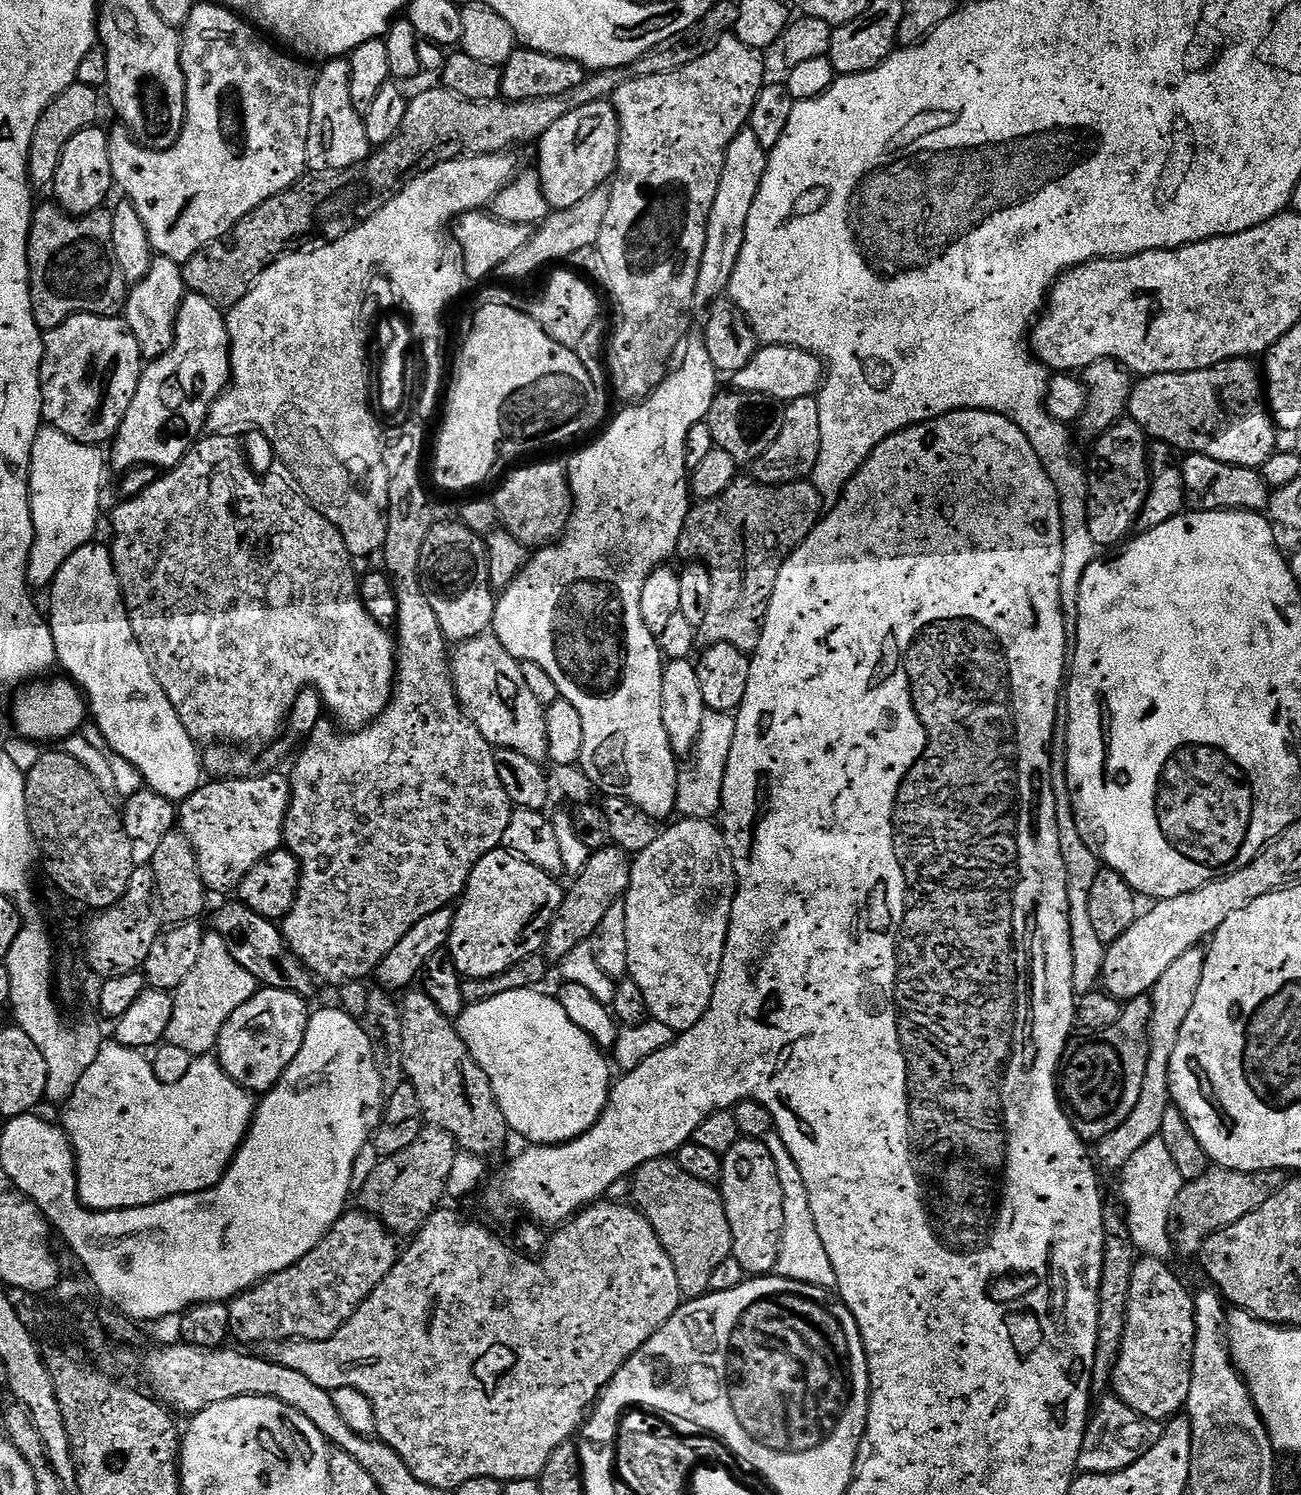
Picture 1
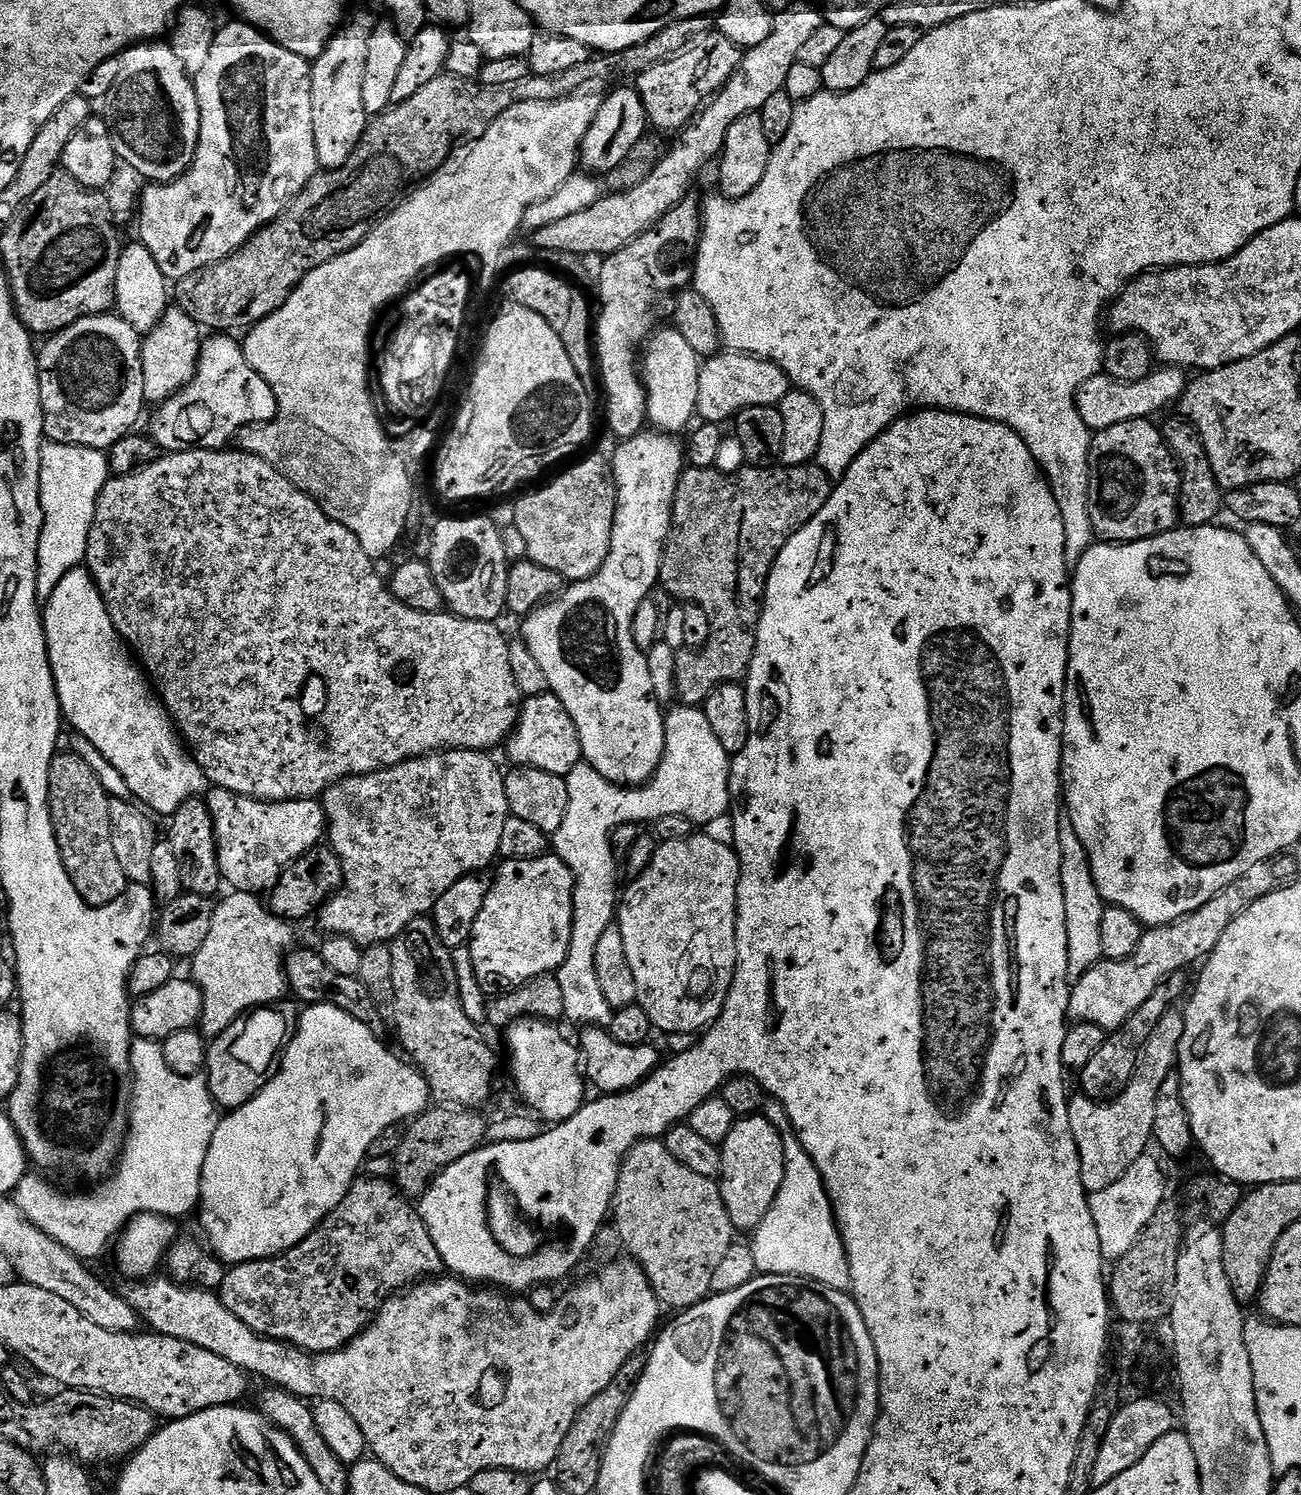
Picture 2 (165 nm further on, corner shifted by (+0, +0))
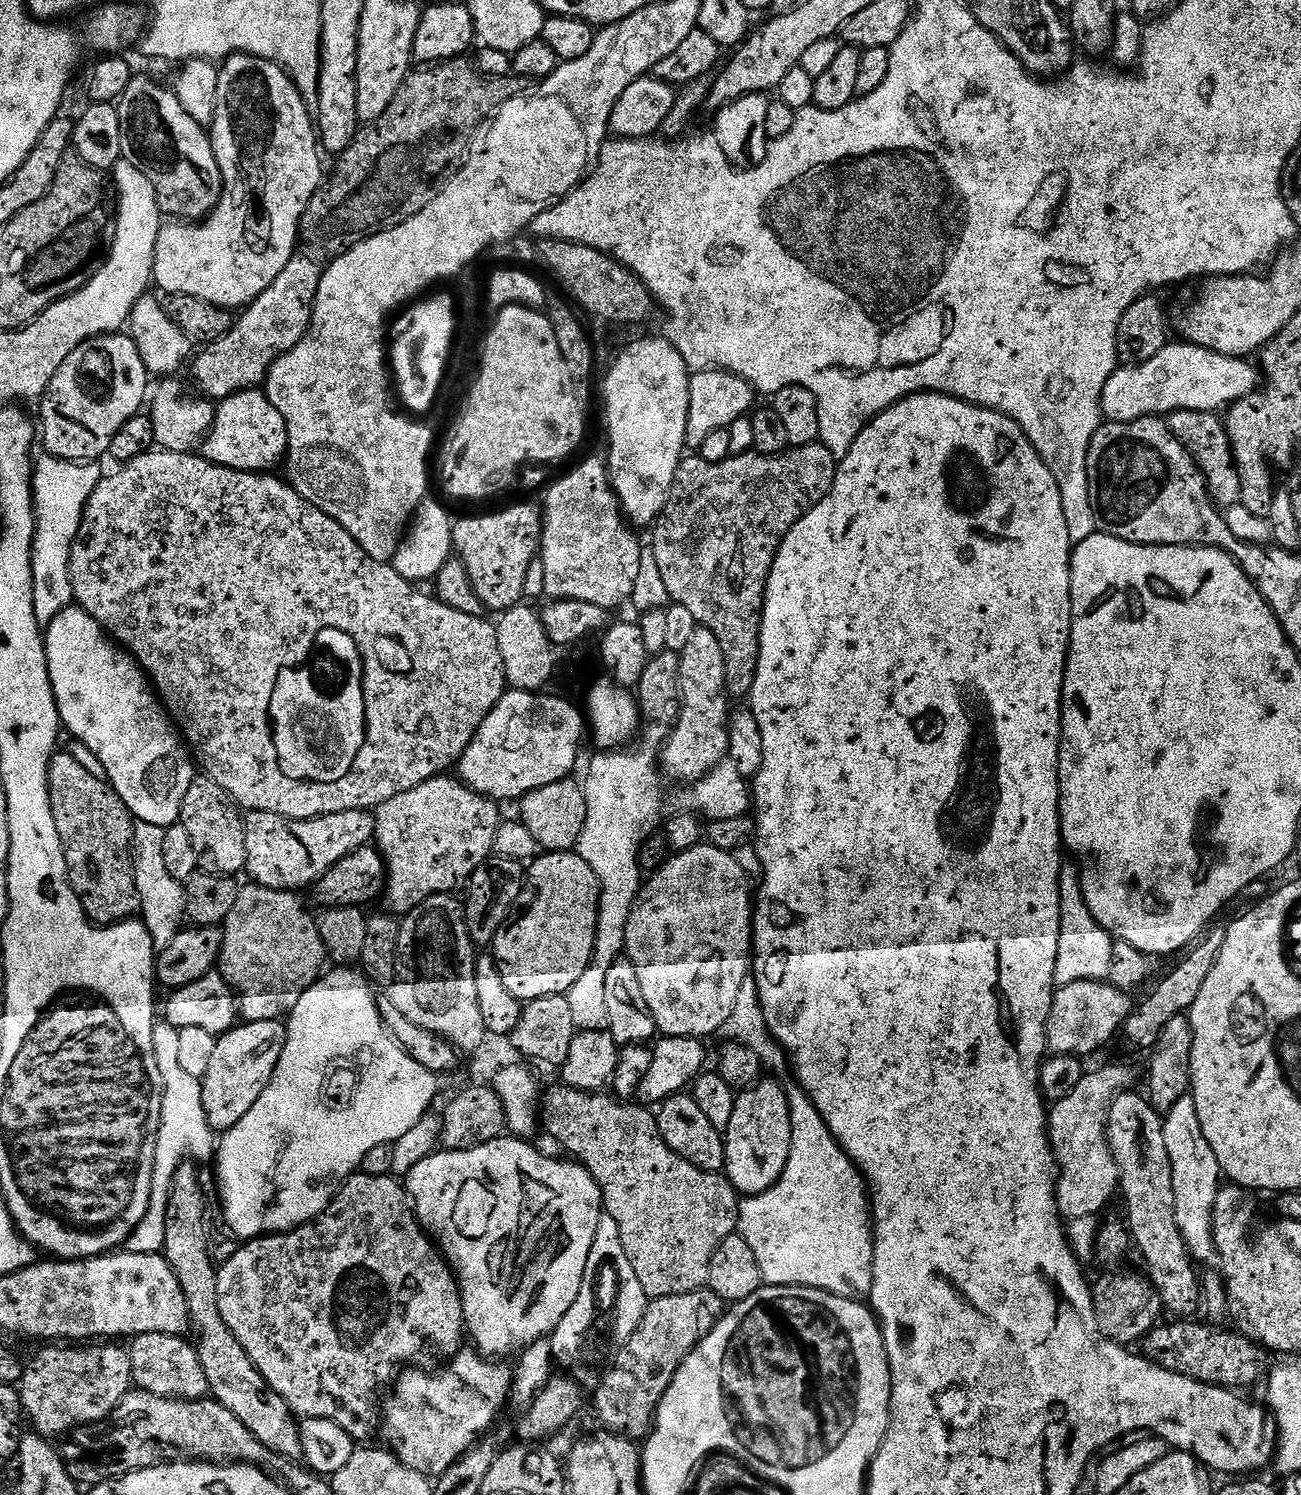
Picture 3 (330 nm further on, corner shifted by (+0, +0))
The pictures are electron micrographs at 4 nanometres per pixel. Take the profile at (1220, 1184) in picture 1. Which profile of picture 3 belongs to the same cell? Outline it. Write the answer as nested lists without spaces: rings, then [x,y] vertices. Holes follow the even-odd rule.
[[[1120,1272],[1117,1276],[1104,1276],[1097,1284],[1091,1285],[1094,1314],[1100,1327],[1100,1332],[1106,1340],[1116,1344],[1132,1346],[1143,1341],[1144,1337],[1157,1327],[1161,1319],[1162,1305],[1160,1295],[1147,1275],[1136,1272]]]

